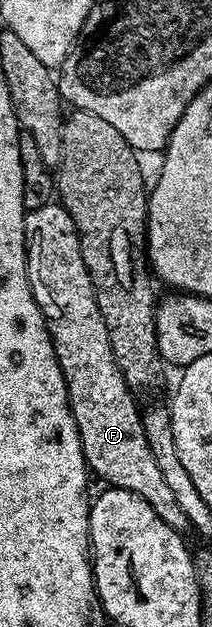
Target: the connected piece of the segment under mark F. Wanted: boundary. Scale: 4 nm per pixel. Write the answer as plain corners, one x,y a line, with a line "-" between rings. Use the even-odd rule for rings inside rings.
53,203
25,212
24,247
28,255
28,282
44,316
64,376
68,406
72,408
78,427
84,464
105,481
105,486
129,489
154,507
154,515
158,515
162,523
178,534
187,534
192,524
182,512
174,490
162,476
154,460
154,451
150,451
141,406
136,406
133,390
129,389
114,359
110,335
102,311
98,311
98,299
86,263
82,263
78,231
63,205

